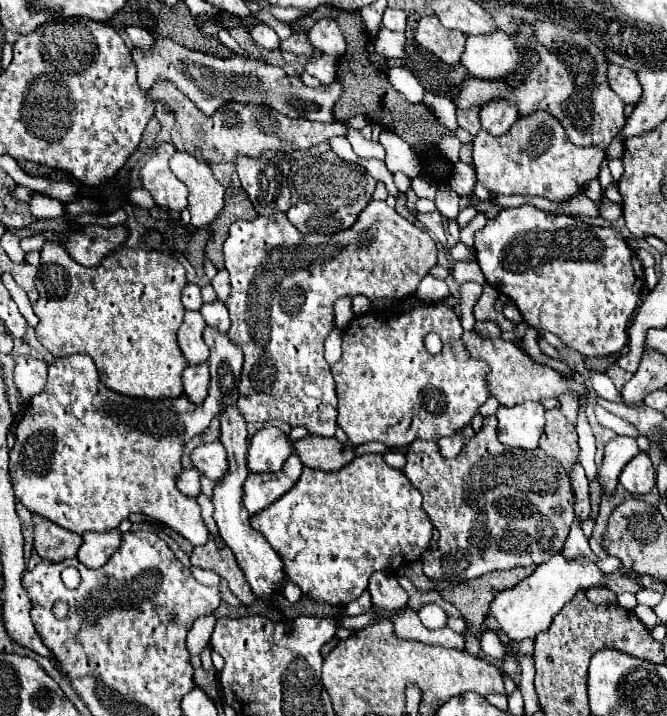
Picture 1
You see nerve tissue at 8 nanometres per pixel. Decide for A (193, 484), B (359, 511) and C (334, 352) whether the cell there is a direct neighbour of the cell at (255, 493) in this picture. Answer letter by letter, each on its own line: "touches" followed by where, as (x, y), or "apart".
A: apart
B: touches (282, 495)
C: apart

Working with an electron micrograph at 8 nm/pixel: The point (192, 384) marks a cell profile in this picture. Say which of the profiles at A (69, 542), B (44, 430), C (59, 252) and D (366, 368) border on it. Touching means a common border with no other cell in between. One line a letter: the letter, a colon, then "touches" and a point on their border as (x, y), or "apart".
A: apart
B: touches (207, 390)
C: touches (181, 379)
D: apart

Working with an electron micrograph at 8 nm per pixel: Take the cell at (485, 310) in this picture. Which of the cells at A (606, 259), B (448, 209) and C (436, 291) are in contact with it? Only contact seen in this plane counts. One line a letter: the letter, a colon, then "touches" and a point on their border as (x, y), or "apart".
A: touches (491, 288)
B: apart
C: apart

